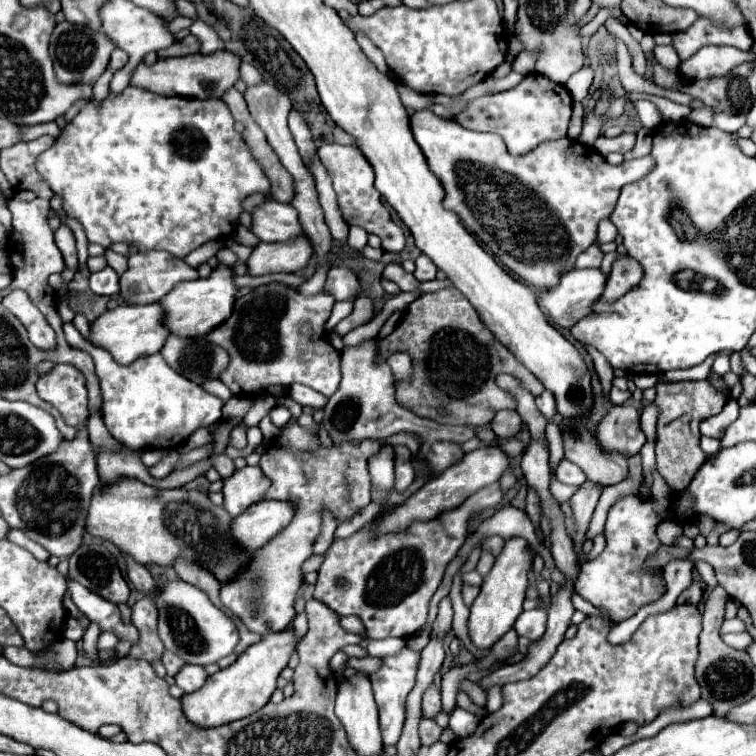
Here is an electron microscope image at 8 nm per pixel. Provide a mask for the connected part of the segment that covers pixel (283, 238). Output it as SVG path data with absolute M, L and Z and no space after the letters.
M270 199L252 213L252 233L264 243L288 243L300 237L302 225L292 205Z

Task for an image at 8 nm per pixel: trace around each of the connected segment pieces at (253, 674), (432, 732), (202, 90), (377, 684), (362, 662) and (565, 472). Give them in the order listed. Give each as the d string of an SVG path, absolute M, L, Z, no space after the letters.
M280 631L280 633L266 635L260 643L246 649L230 667L210 675L202 689L182 695L180 699L182 711L188 717L188 721L192 721L196 727L210 729L210 727L228 725L236 719L244 719L250 713L256 713L258 709L262 709L270 701L276 689L276 679L280 671L288 665L290 653L294 651L296 643L298 639L294 631Z
M422 719L422 721L420 721L420 727L418 727L418 733L420 733L420 745L430 747L430 745L434 745L436 741L440 741L442 729L440 729L434 721Z
M216 51L212 55L186 55L186 57L158 57L156 63L146 65L144 61L134 69L130 85L136 85L140 89L148 89L152 93L160 93L166 97L182 95L182 97L220 97L224 91L228 91L234 81L238 79L238 65L240 59L230 51Z
M404 647L400 653L382 657L382 665L376 673L372 673L372 689L376 697L376 705L380 711L380 731L384 737L384 745L396 745L404 727L404 701L416 683L416 669L420 663L420 653Z
M350 657L346 665L352 667L352 669L360 669L360 671L364 671L364 673L370 675L372 671L378 669L380 659L378 659L378 657L364 657L364 659L354 659L354 657Z
M568 459L560 461L560 465L556 469L556 479L567 485L576 485L576 487L587 480L584 471L576 463L572 463Z

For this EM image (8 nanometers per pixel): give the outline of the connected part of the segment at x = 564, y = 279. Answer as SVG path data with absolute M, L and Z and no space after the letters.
M574 269L560 277L556 289L538 293L540 305L556 325L570 329L592 311L594 301L604 293L606 279L608 275L600 269Z

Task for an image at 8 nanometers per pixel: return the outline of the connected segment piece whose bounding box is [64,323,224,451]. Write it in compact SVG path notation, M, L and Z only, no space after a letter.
M64 323L64 333L72 347L92 353L104 397L102 419L112 437L128 449L174 449L196 429L208 427L222 419L222 399L206 393L200 385L188 381L186 377L180 377L166 365L160 353L140 357L132 365L118 365L106 350L88 345L72 323Z

